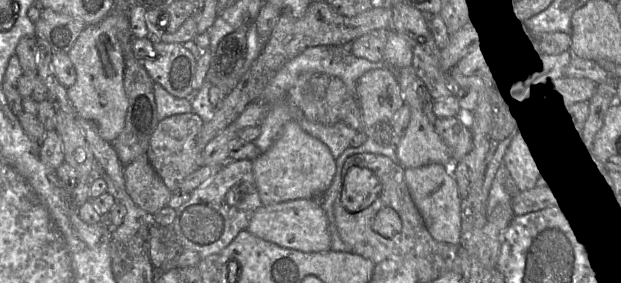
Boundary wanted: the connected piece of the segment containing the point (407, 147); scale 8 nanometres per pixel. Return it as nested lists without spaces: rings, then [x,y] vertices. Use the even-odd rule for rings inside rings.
[[[411,65],[401,69],[401,93],[404,99],[404,105],[409,106],[410,109],[410,121],[403,134],[397,139],[395,147],[399,164],[405,169],[429,164],[451,164],[451,153],[448,146],[444,143],[432,124],[429,123],[423,112],[423,99],[417,93],[420,85],[423,85],[423,83]]]

